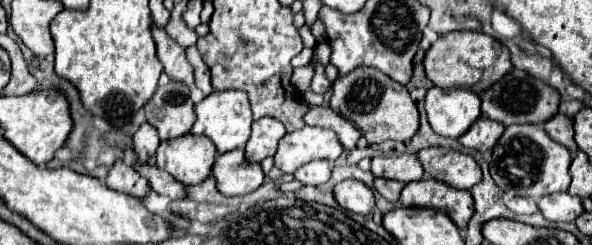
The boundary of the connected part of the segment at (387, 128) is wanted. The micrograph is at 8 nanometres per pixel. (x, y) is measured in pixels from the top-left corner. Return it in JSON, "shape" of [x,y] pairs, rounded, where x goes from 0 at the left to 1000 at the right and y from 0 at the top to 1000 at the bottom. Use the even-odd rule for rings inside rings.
{"shape":[[[605,273],[595,298],[571,314],[561,347],[557,437],[595,494],[625,592],[649,576],[689,576],[706,535],[706,445],[689,363],[628,273]]]}

